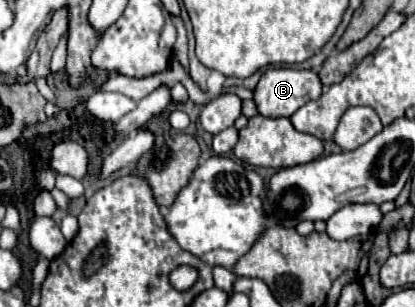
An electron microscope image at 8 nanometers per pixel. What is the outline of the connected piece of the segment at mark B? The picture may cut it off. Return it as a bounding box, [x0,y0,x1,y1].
[253,68,321,118]

